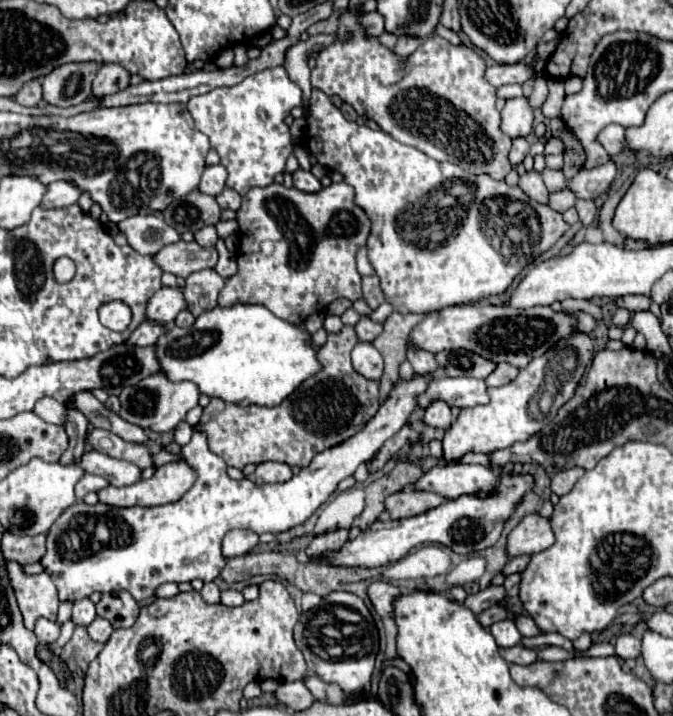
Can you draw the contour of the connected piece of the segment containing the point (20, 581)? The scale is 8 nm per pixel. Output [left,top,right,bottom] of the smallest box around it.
[8,563,58,629]

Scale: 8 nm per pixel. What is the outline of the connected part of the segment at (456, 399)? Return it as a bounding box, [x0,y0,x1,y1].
[418,377,488,407]

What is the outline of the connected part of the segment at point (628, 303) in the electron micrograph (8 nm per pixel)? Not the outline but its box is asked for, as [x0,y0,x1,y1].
[616,295,650,313]

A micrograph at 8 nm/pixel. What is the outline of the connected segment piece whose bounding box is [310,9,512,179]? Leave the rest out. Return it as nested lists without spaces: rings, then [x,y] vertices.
[[[346,9],[340,15],[336,41],[322,49],[312,69],[312,87],[326,95],[338,95],[344,103],[350,103],[360,117],[368,117],[380,125],[382,131],[392,135],[404,145],[412,145],[424,151],[436,161],[448,161],[466,167],[470,173],[488,173],[494,179],[504,179],[512,169],[508,161],[512,139],[500,131],[500,113],[496,109],[496,87],[484,79],[486,61],[464,43],[452,45],[450,41],[430,35],[410,57],[402,59],[394,49],[384,47],[378,37],[366,35],[360,23],[362,9]]]

